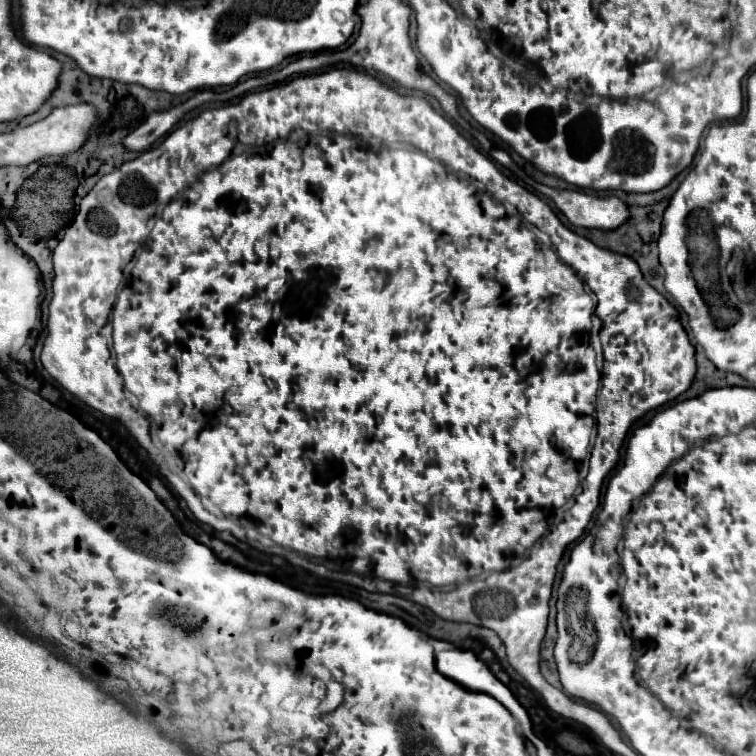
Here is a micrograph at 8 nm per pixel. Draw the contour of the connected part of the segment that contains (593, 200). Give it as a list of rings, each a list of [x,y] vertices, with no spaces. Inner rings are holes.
[[[523,173],[523,181],[529,187],[533,187],[535,191],[551,197],[555,201],[557,209],[575,227],[611,231],[629,219],[627,205],[615,195],[596,197],[579,189],[554,189],[537,183],[535,179],[531,179],[525,173]]]

